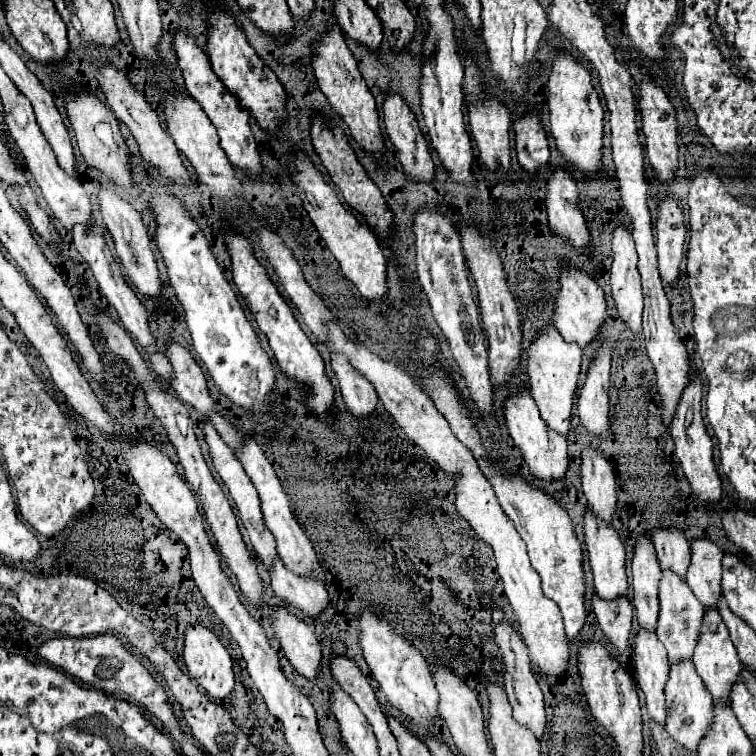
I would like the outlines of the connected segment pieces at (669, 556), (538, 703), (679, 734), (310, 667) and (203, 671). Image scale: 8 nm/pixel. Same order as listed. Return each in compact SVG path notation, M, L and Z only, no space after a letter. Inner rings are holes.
M661 530L653 538L655 550L657 550L657 560L661 570L671 570L679 574L679 578L685 580L685 574L691 564L691 548L689 542L685 540L683 532L679 530Z
M491 610L493 612L493 622L495 622L495 642L501 648L503 654L503 662L505 662L505 690L507 690L507 698L513 706L513 718L527 726L537 740L541 740L545 726L547 726L547 718L545 718L545 702L543 702L543 692L535 680L535 674L531 670L531 662L529 662L529 652L527 646L523 644L521 636L507 626L507 620L503 616L503 612L499 610Z
M687 660L687 664L673 664L667 680L667 732L669 736L687 748L689 752L697 752L699 742L713 724L713 698L707 692L703 680L699 680L699 674L695 672L693 662Z
M285 608L269 610L267 616L273 622L275 634L281 640L281 648L285 650L285 656L289 658L291 666L301 676L315 682L321 674L323 652L313 630Z
M189 626L185 632L185 650L183 650L183 658L187 664L189 674L197 680L197 684L213 698L225 700L233 688L235 688L235 674L233 674L233 662L231 656L227 652L227 648L219 642L219 638L203 628L203 626Z

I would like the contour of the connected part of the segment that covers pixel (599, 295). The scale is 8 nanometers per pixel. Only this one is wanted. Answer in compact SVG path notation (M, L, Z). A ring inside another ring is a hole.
M565 268L561 276L561 290L557 294L557 310L555 310L555 328L567 342L577 344L579 348L589 348L589 344L599 336L599 328L607 318L607 300L601 286L591 280L587 274Z

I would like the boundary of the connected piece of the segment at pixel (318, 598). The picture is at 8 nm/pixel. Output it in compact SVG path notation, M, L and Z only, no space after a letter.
M281 560L269 574L271 588L281 600L285 600L285 606L301 612L303 616L309 616L313 622L319 620L319 616L327 610L329 596L325 586L319 584L317 580L293 576L293 572L289 572Z

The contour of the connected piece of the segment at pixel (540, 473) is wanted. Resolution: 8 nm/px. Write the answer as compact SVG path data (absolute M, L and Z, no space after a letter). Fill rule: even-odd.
M529 390L513 392L507 402L503 404L505 408L505 418L507 418L507 428L513 438L513 442L519 446L525 464L529 466L531 474L541 480L541 482L557 482L561 480L567 470L569 470L569 456L567 456L567 440L559 436L557 432L549 432L547 424L541 420L539 410L529 396Z

